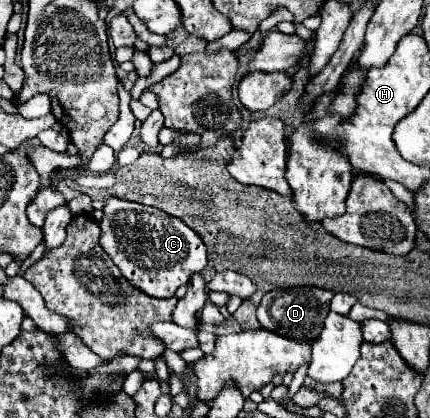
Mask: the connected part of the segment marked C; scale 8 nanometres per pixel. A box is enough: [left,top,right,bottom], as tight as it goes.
[100,197,208,297]

